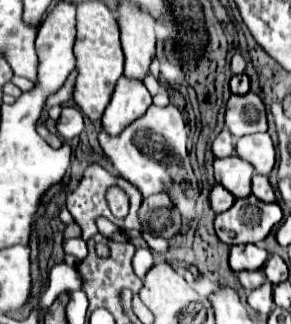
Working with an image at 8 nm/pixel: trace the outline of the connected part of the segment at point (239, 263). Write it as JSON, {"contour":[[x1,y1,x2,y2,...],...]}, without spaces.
{"contour":[[244,244,244,246,230,248,230,268,234,272,262,268,266,258,268,258,268,252,264,248,258,248,256,244]]}

